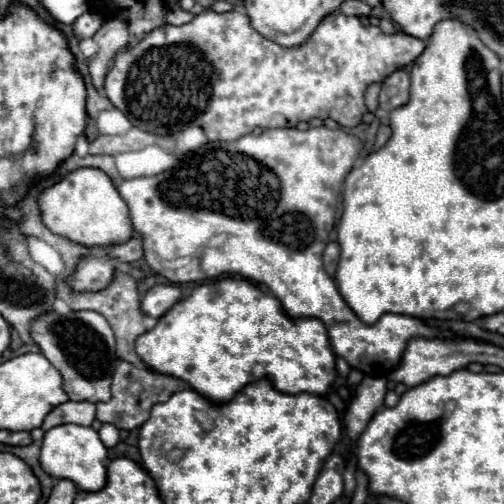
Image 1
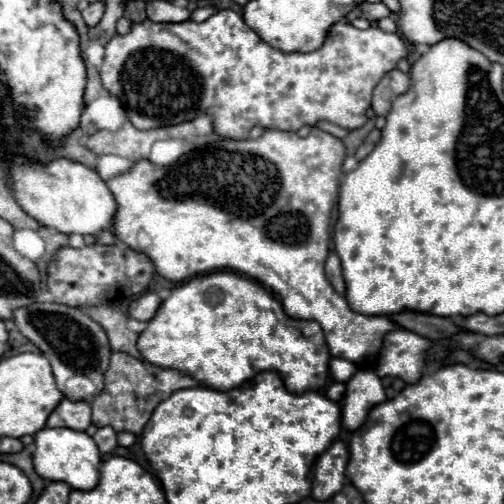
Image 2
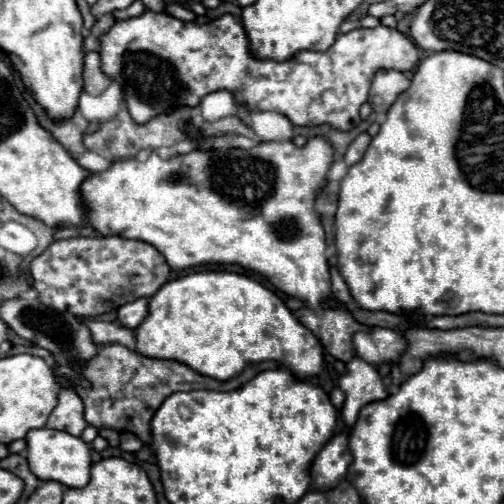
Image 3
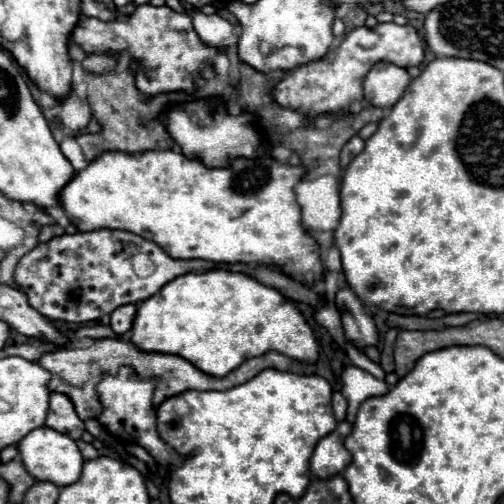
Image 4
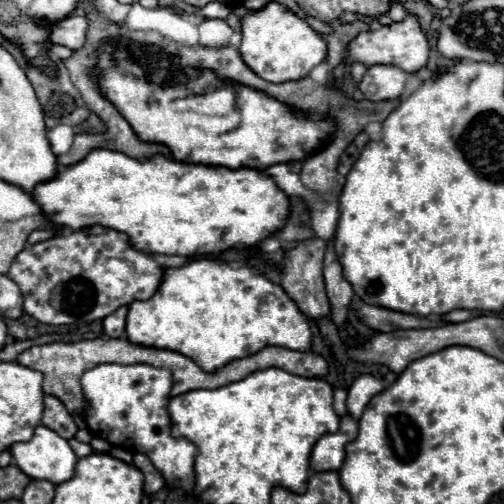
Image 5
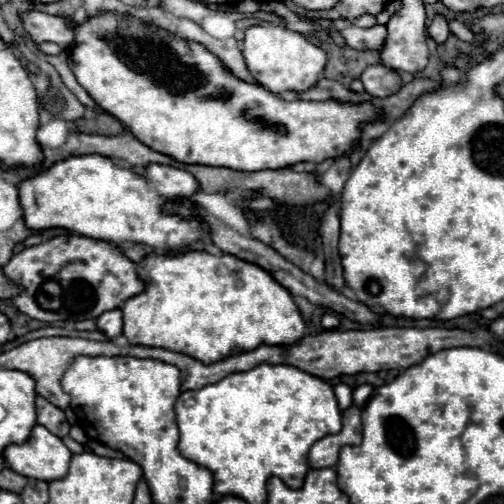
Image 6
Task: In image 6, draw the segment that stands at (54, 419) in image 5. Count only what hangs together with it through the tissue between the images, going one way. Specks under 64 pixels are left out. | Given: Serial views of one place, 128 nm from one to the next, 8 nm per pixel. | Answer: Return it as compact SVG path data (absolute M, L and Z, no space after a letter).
M42 396L36 398L36 414L38 414L38 422L42 426L46 426L52 434L56 434L60 438L68 434L70 424L68 424L64 412L58 406L54 406L48 400L44 400Z

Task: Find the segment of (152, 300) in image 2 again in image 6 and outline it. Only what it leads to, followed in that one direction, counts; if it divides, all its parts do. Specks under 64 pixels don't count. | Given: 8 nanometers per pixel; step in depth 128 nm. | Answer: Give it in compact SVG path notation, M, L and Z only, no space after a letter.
M118 308L104 312L98 316L96 324L98 324L100 332L104 332L108 338L114 338L114 336L122 334L122 312Z

